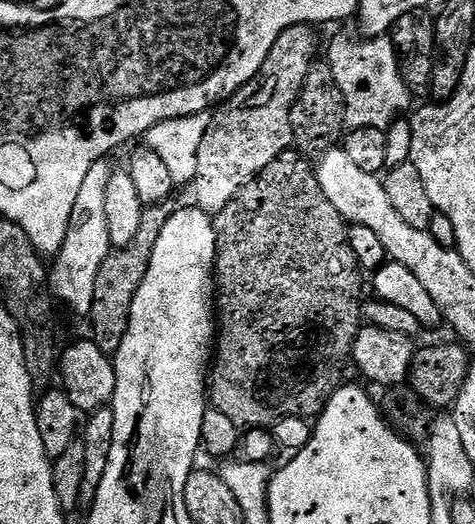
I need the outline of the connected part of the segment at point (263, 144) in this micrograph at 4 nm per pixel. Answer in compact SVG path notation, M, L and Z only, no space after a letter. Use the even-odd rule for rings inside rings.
M296 25L283 31L283 35L275 39L275 47L271 47L261 70L242 89L237 90L228 101L221 102L212 110L213 118L203 135L203 143L199 143L197 175L191 182L193 197L197 200L194 201L196 208L210 215L223 211L223 207L231 203L234 195L256 173L263 171L267 163L271 163L279 154L286 152L294 144L291 111L311 67L318 60L317 32L318 30L311 25Z

